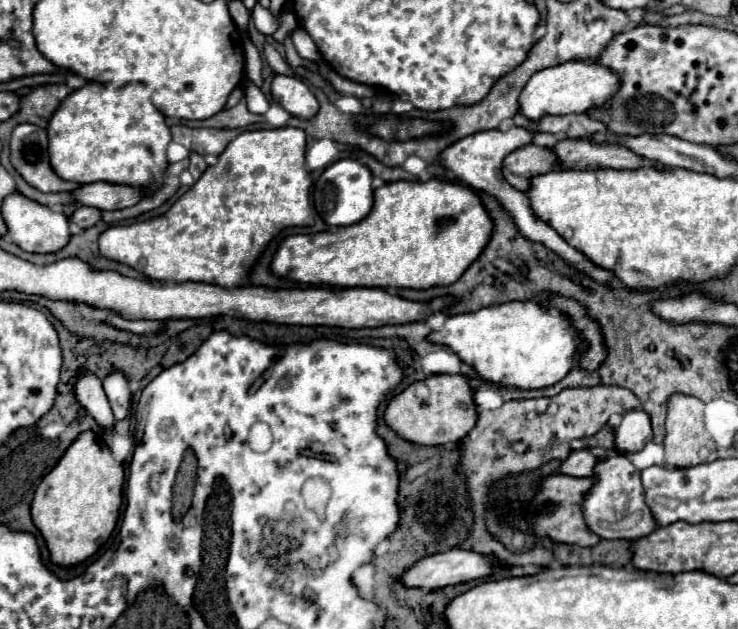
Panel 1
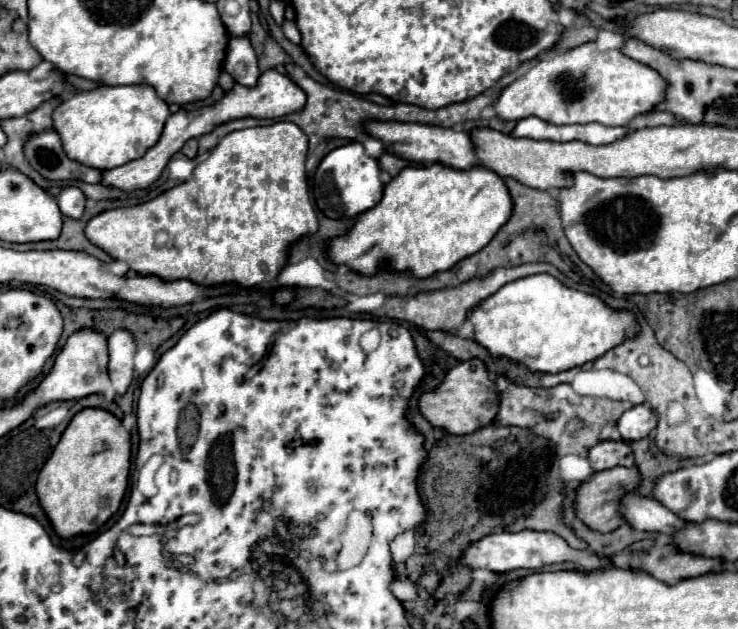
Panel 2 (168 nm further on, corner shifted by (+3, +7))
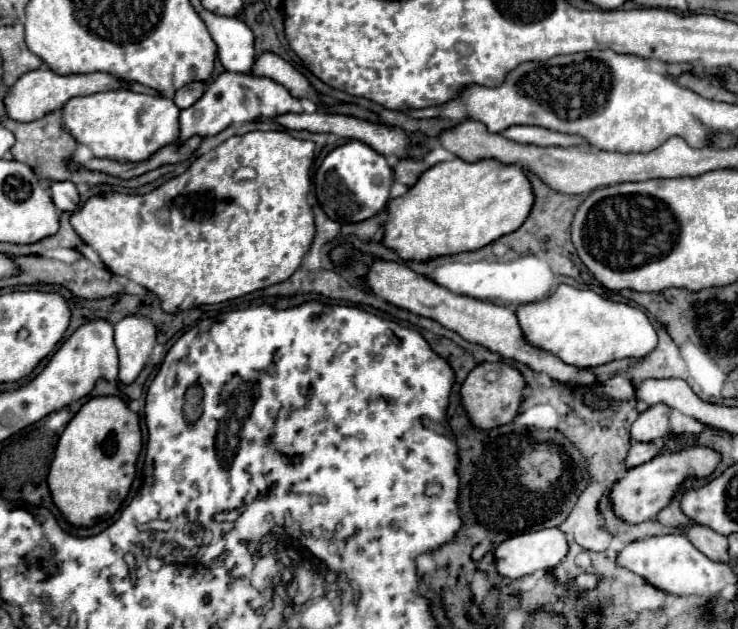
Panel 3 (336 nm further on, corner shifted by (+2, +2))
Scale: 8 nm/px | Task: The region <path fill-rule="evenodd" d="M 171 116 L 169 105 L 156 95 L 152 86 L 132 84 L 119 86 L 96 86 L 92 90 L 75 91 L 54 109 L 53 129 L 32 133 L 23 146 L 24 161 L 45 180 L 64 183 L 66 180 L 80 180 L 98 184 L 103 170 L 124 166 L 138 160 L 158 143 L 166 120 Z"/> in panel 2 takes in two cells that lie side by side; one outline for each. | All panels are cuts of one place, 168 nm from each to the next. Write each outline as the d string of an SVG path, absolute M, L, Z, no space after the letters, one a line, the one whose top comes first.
M132 84L119 86L96 86L92 90L75 91L70 97L54 109L52 114L53 129L58 133L64 154L88 168L111 170L124 166L132 160L138 160L158 143L166 120L171 116L169 105L156 95L152 86Z
M54 129L32 133L23 146L24 161L45 180L64 183L66 180L80 180L98 184L103 171L88 168L70 160L62 150L61 140Z

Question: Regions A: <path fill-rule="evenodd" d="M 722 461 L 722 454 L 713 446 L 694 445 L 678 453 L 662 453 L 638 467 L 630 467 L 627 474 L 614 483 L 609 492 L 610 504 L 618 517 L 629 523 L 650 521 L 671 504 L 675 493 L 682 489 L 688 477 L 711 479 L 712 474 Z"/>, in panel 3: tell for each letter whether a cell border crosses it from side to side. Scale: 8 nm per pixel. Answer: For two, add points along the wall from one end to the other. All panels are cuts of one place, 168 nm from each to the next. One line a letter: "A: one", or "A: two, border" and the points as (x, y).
A: one

